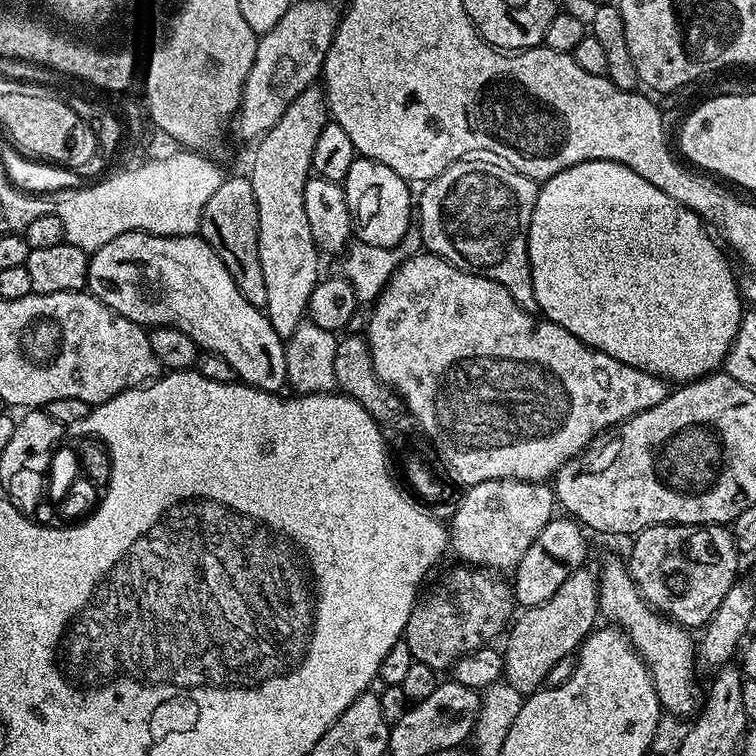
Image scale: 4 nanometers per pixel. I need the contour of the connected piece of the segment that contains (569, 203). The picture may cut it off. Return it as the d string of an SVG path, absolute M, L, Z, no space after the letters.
M595 160L582 162L578 166L570 166L549 180L539 185L537 205L534 206L533 220L529 226L528 236L529 262L532 267L534 296L543 319L553 320L558 326L570 330L574 338L595 348L597 352L610 354L610 358L618 358L618 362L626 362L626 366L634 366L638 370L646 370L659 376L665 382L691 382L699 380L719 369L725 363L728 347L738 334L738 326L742 315L742 288L736 284L736 276L724 257L725 249L714 239L703 220L686 206L674 202L658 186L650 186L646 178L634 174L626 166L618 162Z

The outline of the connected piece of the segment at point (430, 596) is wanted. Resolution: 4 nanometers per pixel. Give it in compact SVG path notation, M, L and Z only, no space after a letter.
M479 566L459 567L450 569L412 607L402 638L410 646L410 654L417 664L437 670L451 669L460 656L491 645L495 641L492 639L500 631L501 635L513 619L514 597L507 579Z

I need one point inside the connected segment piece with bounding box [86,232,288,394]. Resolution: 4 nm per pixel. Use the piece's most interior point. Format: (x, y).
(179, 282)

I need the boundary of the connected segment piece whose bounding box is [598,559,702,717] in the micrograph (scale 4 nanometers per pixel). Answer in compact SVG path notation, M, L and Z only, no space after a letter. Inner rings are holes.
M608 560L598 568L600 581L599 615L604 616L609 625L615 626L628 637L633 648L647 664L656 683L656 693L660 707L672 716L691 717L697 711L702 692L696 689L696 664L698 665L698 644L693 633L683 624L661 614L645 600L640 588L632 581L627 563ZM693 636L693 640L692 640ZM692 712L692 713L691 713Z

